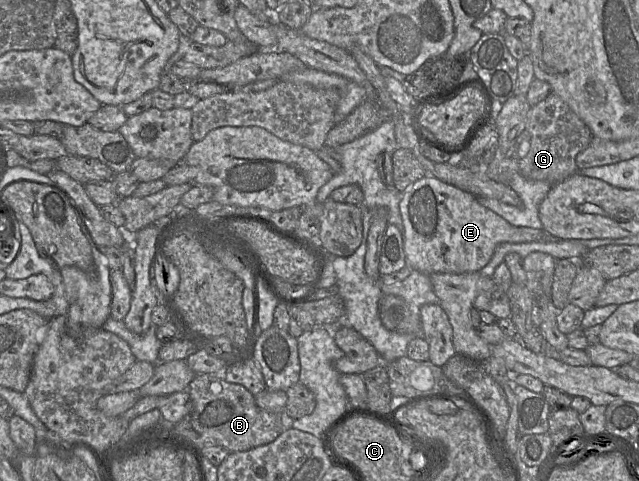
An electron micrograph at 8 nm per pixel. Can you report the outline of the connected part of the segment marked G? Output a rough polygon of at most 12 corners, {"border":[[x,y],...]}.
{"border":[[551,92],[511,148],[518,171],[554,185],[578,172],[586,124]]}

